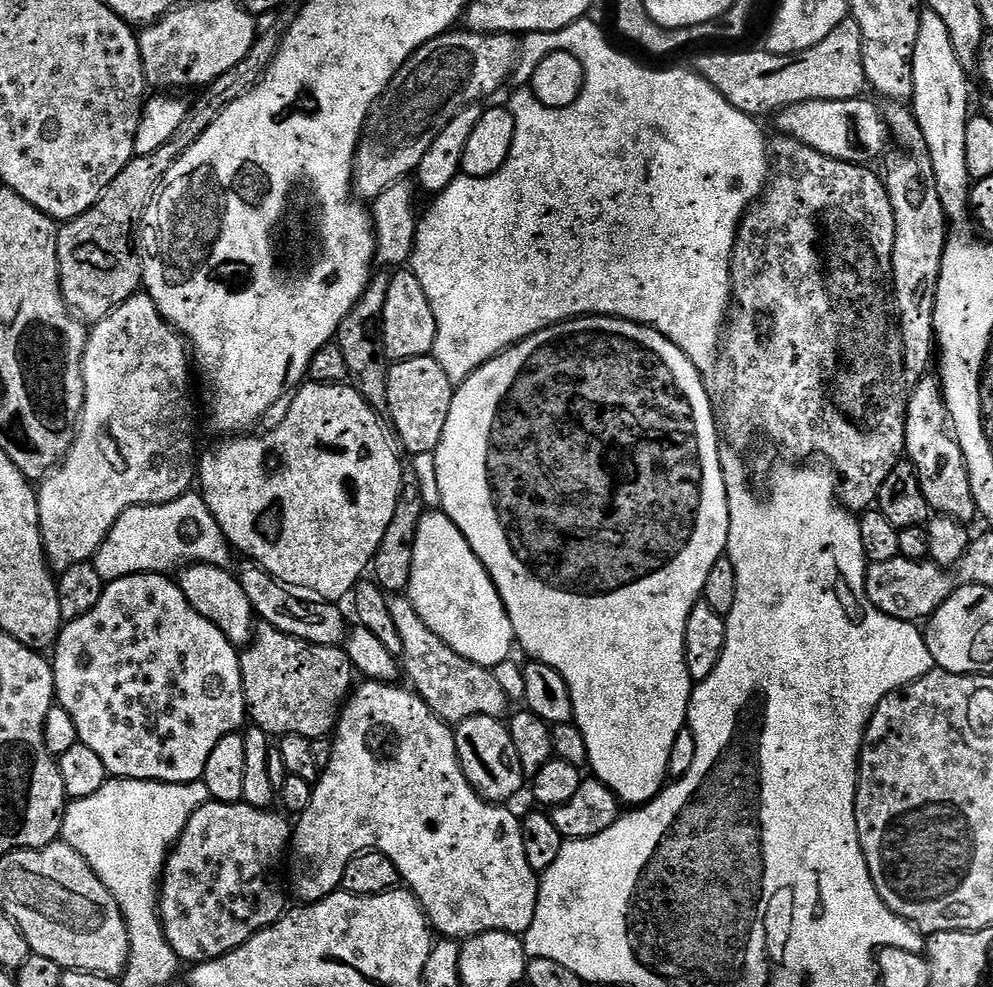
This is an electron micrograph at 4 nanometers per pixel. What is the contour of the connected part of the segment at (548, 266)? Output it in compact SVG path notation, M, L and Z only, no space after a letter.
M596 24L583 25L584 32L588 35L588 40L584 40L580 44L580 48L575 49L577 58L582 62L584 67L584 85L582 86L582 94L574 103L565 108L547 108L542 102L538 102L538 98L530 90L524 92L516 92L510 101L510 107L514 114L514 142L510 146L510 154L506 158L506 162L502 166L502 170L498 170L494 174L490 174L486 178L474 178L473 176L459 175L454 182L450 182L450 186L446 186L444 192L439 193L435 197L436 200L428 208L428 213L421 215L418 220L416 241L413 244L412 257L410 259L410 271L418 278L418 282L422 282L422 290L426 290L426 298L430 298L430 306L434 310L434 318L436 319L436 341L431 350L431 355L436 357L436 361L442 366L442 370L446 370L446 378L450 378L454 382L462 382L476 368L481 368L487 360L492 360L495 356L506 351L507 348L517 344L519 340L525 340L526 337L532 336L536 332L546 330L550 326L562 323L563 320L575 320L577 316L614 316L618 320L631 320L634 324L642 324L646 328L652 328L656 332L660 332L670 342L674 342L674 346L678 346L683 350L690 362L694 362L694 366L702 374L708 374L715 364L718 364L718 353L722 348L722 337L726 331L726 321L732 303L732 251L734 250L734 242L736 241L736 230L740 226L740 220L744 217L748 207L758 200L764 192L764 186L770 179L770 144L766 139L764 141L764 132L759 128L757 121L753 117L743 115L735 106L726 98L722 98L722 94L714 87L710 81L705 80L699 72L684 68L647 68L644 64L639 64L636 60L631 60L628 56L623 56L618 49L612 48L610 41L604 37L604 32Z

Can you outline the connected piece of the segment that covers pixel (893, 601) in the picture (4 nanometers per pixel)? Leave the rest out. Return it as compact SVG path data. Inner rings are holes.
M905 556L890 558L890 562L869 564L864 573L866 594L882 614L899 620L924 622L932 617L946 602L946 598L954 590L953 573L947 568L939 568L930 558L927 560L911 560Z

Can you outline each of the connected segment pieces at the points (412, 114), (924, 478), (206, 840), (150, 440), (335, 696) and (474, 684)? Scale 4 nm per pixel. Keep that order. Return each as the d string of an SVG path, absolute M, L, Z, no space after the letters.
M453 30L443 32L438 38L426 42L400 67L390 86L376 99L368 111L368 120L364 123L364 133L356 146L356 163L352 165L354 192L357 197L375 198L391 184L411 177L422 162L422 154L430 150L430 142L438 138L454 114L466 106L480 104L487 96L492 96L504 84L504 79L512 72L516 64L515 35L507 32L477 32L475 30Z
M935 375L924 376L916 385L911 385L906 396L904 409L904 429L906 442L904 450L907 463L914 466L918 482L922 486L922 494L926 494L926 502L933 513L952 516L962 523L971 525L972 519L977 519L976 499L970 486L970 470L966 466L966 458L962 454L962 446L956 441L956 433L950 427L948 408L944 404L944 392L940 389L940 381Z
M209 802L203 804L186 822L182 834L164 861L158 901L164 937L181 961L188 963L189 960L189 965L195 966L222 958L284 915L286 884L280 881L280 863L283 860L285 863L290 848L290 824L283 820L283 815L275 816L274 813L263 808L251 808L243 802Z
M147 294L131 296L126 302L117 304L91 325L82 362L82 378L84 379L84 408L76 430L76 437L63 460L39 481L36 501L38 502L38 518L40 533L44 539L44 554L48 557L48 567L53 573L65 572L75 564L89 563L96 551L102 546L114 522L128 508L137 508L143 504L165 504L177 500L193 487L198 476L198 448L196 452L196 420L192 417L192 384L194 388L194 372L190 367L190 348L183 336L169 324L168 319L158 310L156 303Z
M263 622L255 625L250 643L240 652L240 669L247 719L272 738L302 734L319 742L335 729L354 688L354 669L343 647L311 644Z
M392 594L388 597L390 614L394 614L394 626L402 638L402 672L412 679L411 687L430 706L430 710L445 724L455 726L471 716L503 717L509 711L508 695L494 682L491 670L478 666L462 658L414 610L412 601L404 594Z

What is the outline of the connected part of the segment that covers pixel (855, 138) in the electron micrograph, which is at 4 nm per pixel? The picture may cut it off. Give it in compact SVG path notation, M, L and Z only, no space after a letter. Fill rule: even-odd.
M868 98L798 102L794 106L779 109L774 119L777 133L793 136L798 142L818 150L818 154L851 164L872 162L868 160L875 156L883 157L884 147L890 144L883 111L879 107L875 108Z

